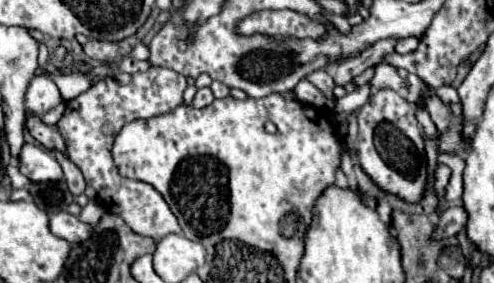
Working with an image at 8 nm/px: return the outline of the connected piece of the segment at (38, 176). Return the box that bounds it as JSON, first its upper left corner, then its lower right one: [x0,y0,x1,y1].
[19,144,63,182]

